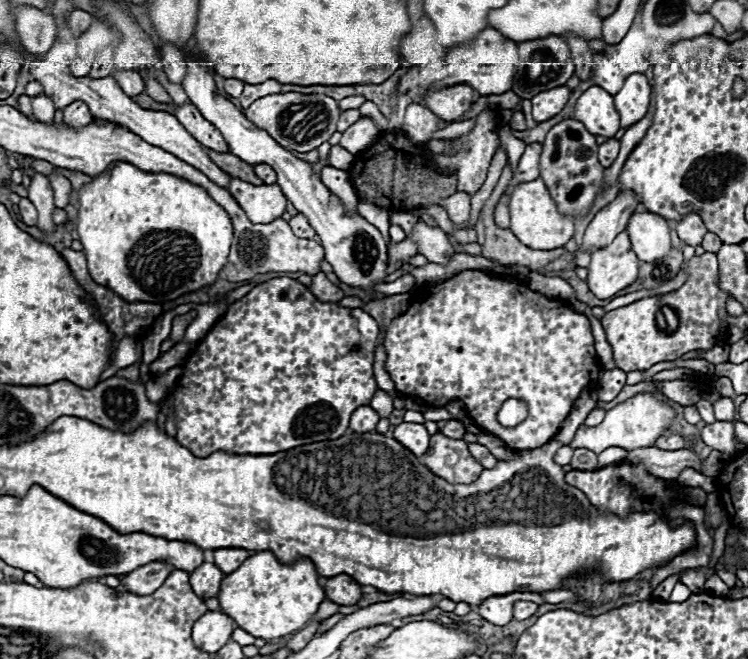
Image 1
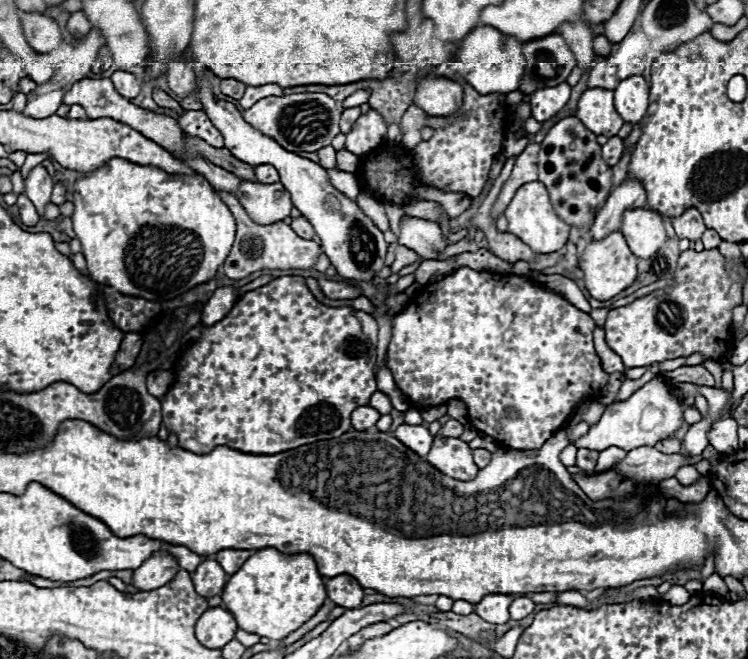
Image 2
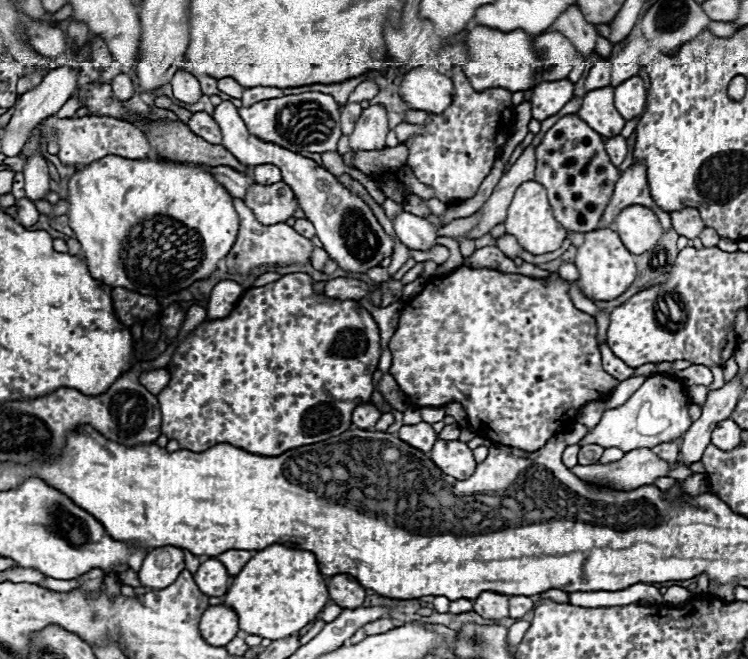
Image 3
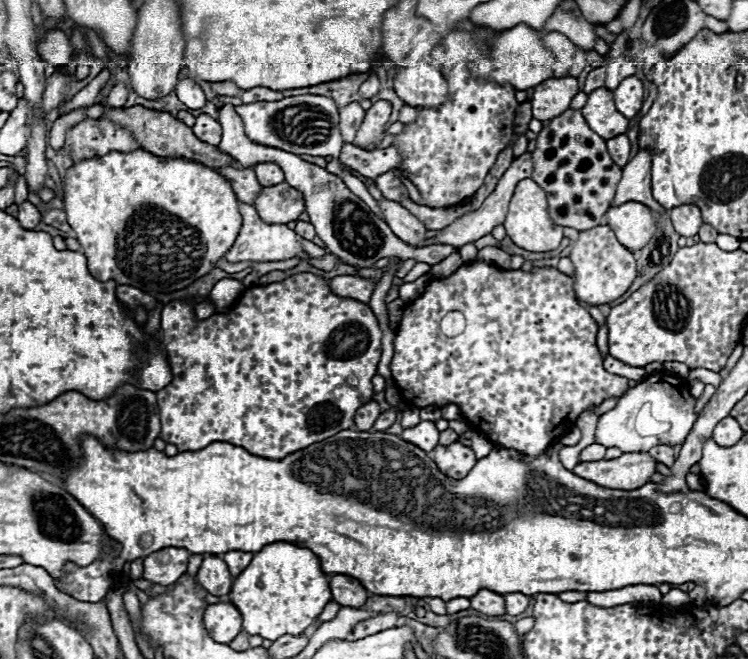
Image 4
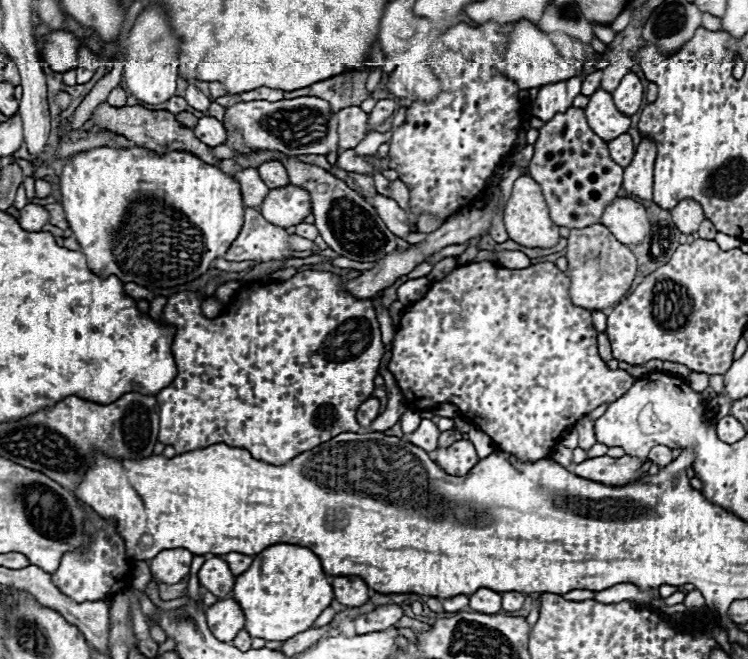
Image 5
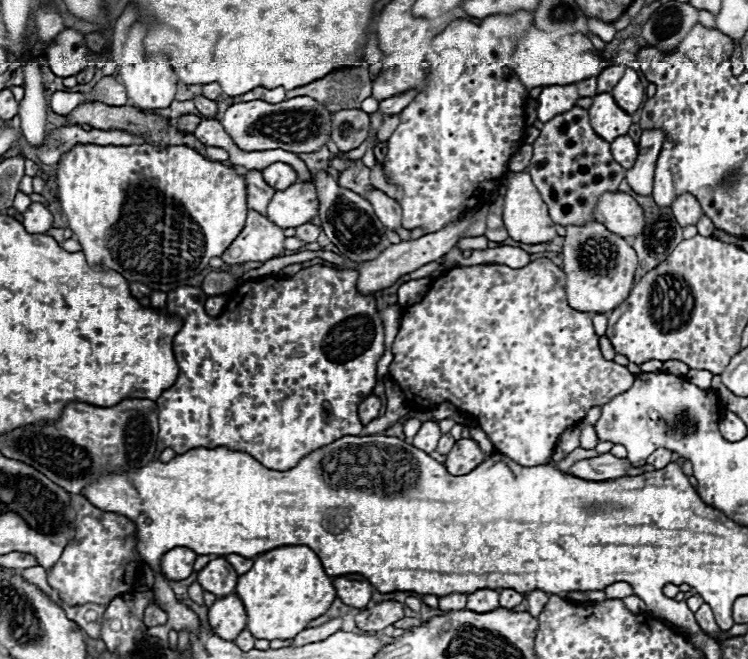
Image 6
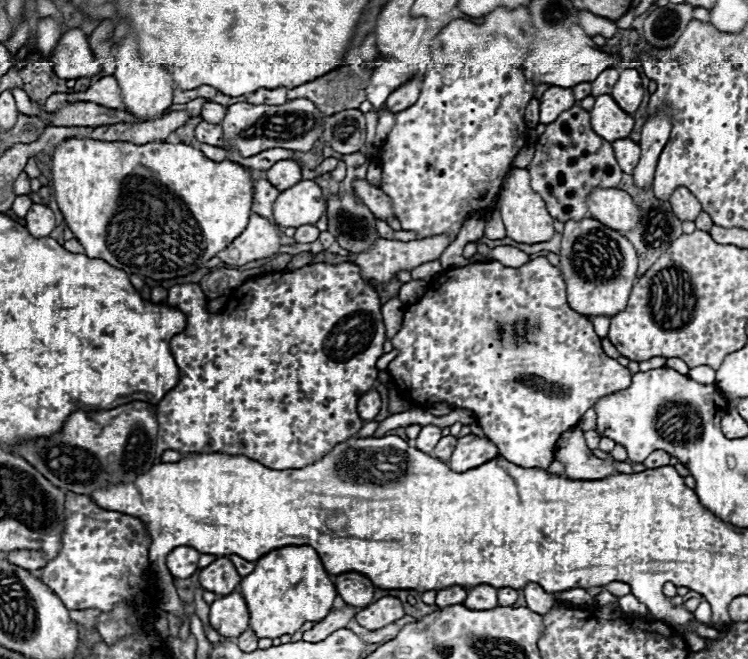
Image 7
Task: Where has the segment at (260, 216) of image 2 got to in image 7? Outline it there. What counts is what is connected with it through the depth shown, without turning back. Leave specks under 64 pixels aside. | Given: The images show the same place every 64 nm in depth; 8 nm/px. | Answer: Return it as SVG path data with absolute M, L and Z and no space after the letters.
M302 180L294 188L280 192L274 202L274 218L280 228L316 224L326 212L326 198L314 180Z

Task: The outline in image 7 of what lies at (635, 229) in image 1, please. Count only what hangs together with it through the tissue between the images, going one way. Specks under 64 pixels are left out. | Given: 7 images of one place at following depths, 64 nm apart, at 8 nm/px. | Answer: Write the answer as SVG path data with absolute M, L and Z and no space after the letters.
M594 188L586 204L594 220L600 220L622 234L638 224L638 208L632 202L632 196L620 188Z

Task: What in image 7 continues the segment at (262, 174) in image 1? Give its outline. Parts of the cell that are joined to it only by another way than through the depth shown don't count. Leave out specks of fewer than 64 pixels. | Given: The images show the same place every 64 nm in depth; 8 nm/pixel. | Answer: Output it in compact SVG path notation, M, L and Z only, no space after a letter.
M280 160L268 170L268 180L284 192L302 180L302 168L296 160Z

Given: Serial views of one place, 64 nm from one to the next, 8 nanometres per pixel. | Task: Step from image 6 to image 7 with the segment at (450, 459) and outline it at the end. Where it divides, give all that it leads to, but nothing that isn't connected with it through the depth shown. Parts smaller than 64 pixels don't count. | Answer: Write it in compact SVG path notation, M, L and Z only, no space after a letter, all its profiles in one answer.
M474 434L458 438L458 444L454 448L454 454L450 458L450 468L454 468L456 472L464 472L476 466L486 464L488 460L498 456L498 448L492 440L488 438L478 438Z

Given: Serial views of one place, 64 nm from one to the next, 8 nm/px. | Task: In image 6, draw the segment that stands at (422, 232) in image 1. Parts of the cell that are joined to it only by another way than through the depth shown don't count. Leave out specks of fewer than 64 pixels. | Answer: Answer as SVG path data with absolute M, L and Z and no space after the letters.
M370 190L364 194L364 198L372 204L376 216L380 218L380 222L390 228L390 230L396 230L400 228L400 218L402 218L402 210L398 208L398 202L390 196L386 196L384 192L380 190Z

